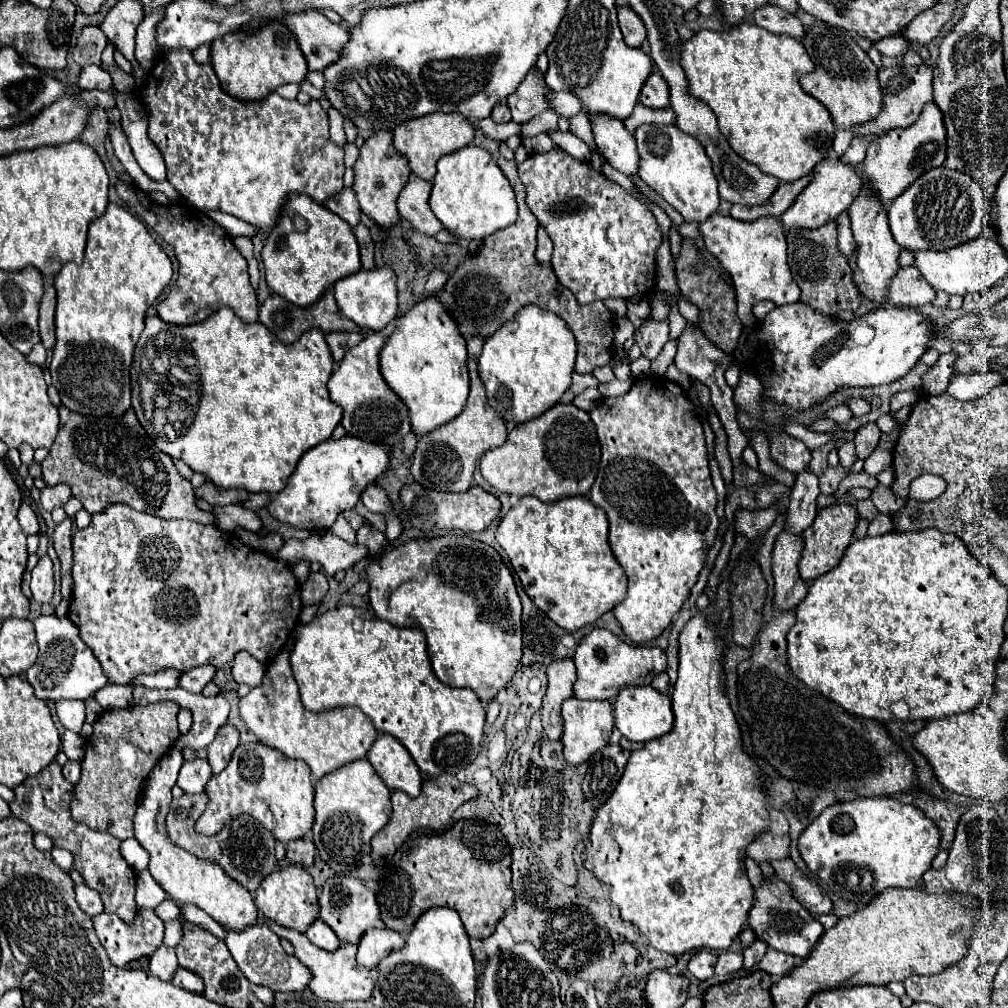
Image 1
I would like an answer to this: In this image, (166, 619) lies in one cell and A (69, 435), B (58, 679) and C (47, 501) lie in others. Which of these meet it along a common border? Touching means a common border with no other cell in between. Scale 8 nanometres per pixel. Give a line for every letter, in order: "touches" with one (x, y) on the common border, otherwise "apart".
A: touches (155, 514)
B: touches (89, 648)
C: apart

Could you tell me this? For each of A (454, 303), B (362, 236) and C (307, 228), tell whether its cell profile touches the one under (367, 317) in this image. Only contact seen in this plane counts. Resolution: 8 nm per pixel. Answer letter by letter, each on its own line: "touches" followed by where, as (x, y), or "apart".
A: apart
B: touches (368, 270)
C: touches (345, 276)

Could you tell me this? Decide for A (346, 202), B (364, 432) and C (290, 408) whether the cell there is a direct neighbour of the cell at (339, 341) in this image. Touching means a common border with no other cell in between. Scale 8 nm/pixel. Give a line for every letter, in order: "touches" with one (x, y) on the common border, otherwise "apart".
A: apart
B: touches (348, 350)
C: touches (329, 350)

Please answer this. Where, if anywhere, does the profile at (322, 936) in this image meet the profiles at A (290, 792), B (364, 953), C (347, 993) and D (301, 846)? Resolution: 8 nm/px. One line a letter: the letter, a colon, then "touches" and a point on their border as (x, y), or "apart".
A: apart
B: apart
C: touches (318, 947)
D: apart

